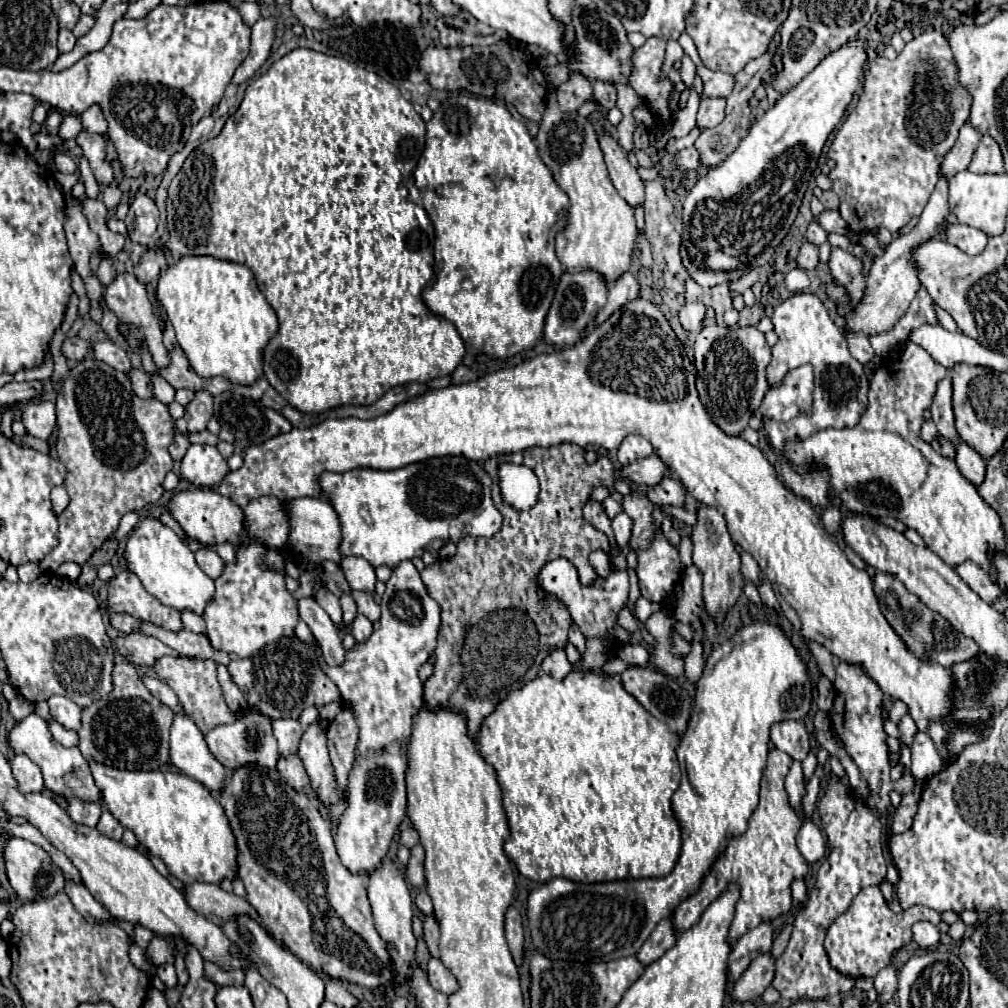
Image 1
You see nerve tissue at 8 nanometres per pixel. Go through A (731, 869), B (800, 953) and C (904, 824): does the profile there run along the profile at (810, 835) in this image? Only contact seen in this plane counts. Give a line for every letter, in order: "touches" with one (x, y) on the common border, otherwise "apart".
A: touches (798, 847)
B: touches (825, 843)
C: apart

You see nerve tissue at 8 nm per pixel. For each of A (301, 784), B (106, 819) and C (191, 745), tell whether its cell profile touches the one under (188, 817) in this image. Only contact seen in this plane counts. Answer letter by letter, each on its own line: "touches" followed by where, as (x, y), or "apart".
A: apart
B: touches (114, 816)
C: touches (195, 780)

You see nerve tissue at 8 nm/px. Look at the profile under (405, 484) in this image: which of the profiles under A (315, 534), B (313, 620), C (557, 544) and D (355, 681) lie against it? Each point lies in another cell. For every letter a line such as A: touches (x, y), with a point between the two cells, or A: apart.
A: touches (339, 524)
B: apart
C: touches (496, 508)
D: touches (401, 562)

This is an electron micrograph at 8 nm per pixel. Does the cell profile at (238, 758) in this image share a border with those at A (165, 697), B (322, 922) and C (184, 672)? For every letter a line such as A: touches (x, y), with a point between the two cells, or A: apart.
A: apart
B: touches (255, 765)
C: touches (221, 724)

